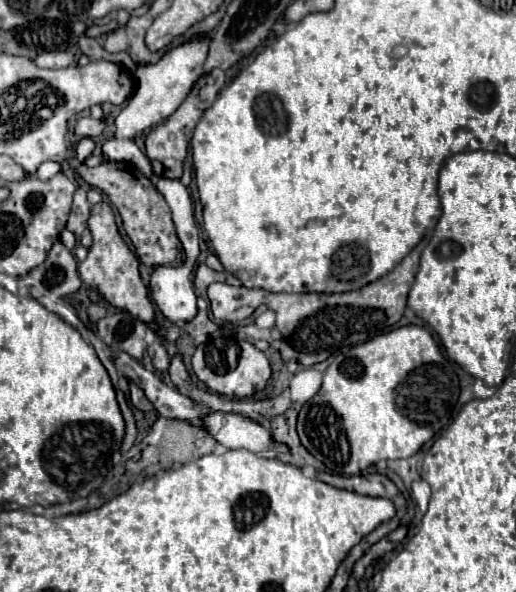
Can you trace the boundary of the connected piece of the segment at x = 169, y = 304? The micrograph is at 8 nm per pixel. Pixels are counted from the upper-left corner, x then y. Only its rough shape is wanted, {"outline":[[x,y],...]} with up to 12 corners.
{"outline":[[187,265],[155,267],[151,299],[171,323],[197,315]]}

